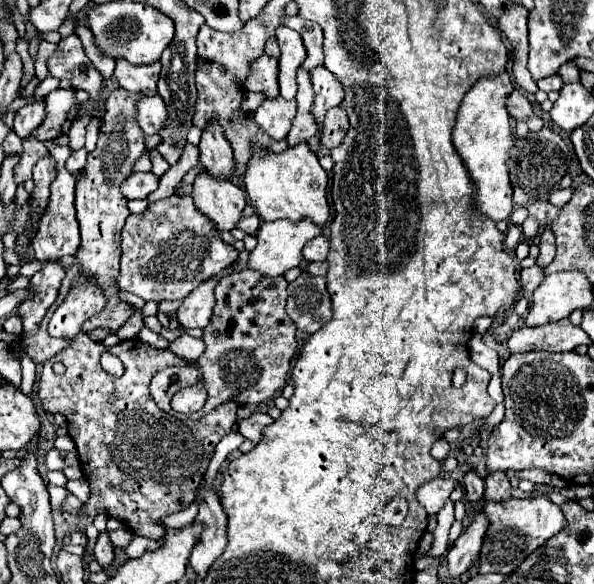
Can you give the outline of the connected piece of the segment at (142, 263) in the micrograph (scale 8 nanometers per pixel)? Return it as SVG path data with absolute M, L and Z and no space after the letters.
M179 194L149 204L143 214L129 214L121 232L121 252L117 286L143 300L183 300L201 280L219 274L239 256L193 206L193 198Z

